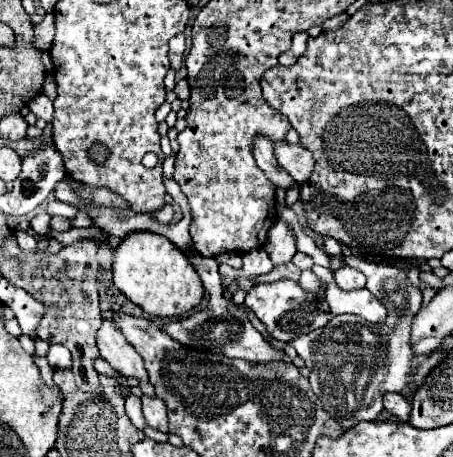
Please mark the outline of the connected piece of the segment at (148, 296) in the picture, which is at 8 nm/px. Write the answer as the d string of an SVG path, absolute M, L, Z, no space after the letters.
M132 233L120 241L114 251L112 265L114 285L144 313L154 317L182 317L190 309L198 307L204 297L202 281L188 261L166 237L156 233Z

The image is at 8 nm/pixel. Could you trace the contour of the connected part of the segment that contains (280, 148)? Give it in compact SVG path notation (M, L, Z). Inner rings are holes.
M286 141L274 143L274 155L278 165L286 169L296 183L304 183L314 169L314 159L302 145L290 145Z

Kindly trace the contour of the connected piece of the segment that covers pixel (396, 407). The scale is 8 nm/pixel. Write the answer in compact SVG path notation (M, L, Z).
M400 393L384 395L384 409L398 419L398 423L408 423L410 419L410 403Z

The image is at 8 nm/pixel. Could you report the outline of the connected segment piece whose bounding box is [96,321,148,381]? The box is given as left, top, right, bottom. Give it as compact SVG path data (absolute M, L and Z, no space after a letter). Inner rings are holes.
M112 321L102 323L100 331L96 333L96 343L98 343L98 349L100 349L100 357L106 359L120 375L136 377L138 381L148 379L140 355L124 339L122 331Z

